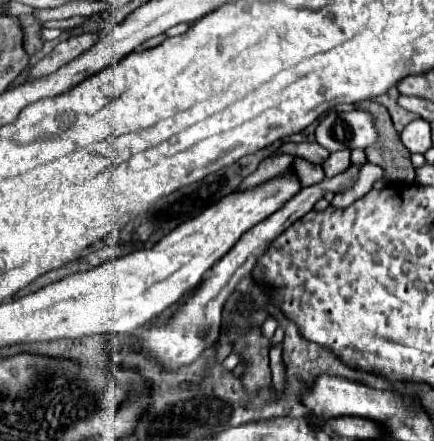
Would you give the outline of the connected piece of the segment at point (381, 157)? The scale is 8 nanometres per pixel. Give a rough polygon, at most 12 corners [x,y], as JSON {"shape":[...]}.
{"shape":[[376,101],[356,107],[370,113],[378,149],[366,153],[390,181],[412,183],[416,173],[386,107]]}

